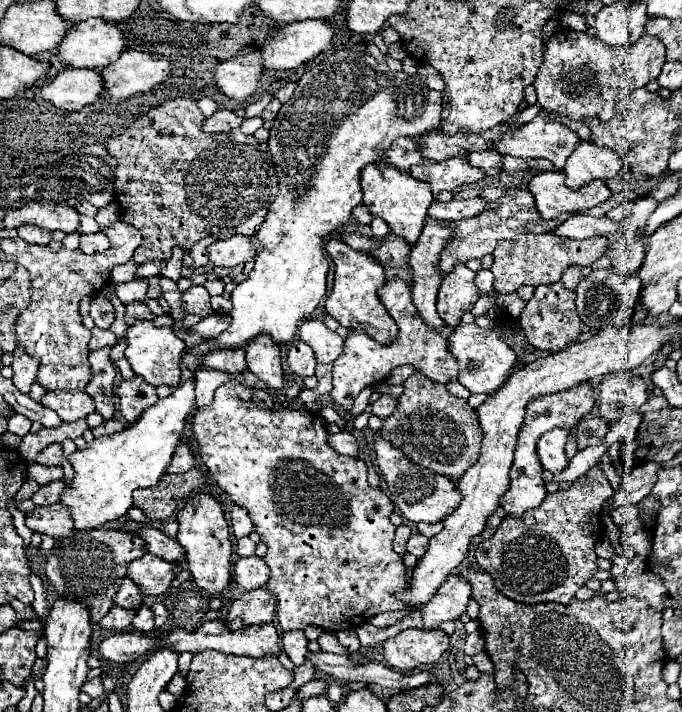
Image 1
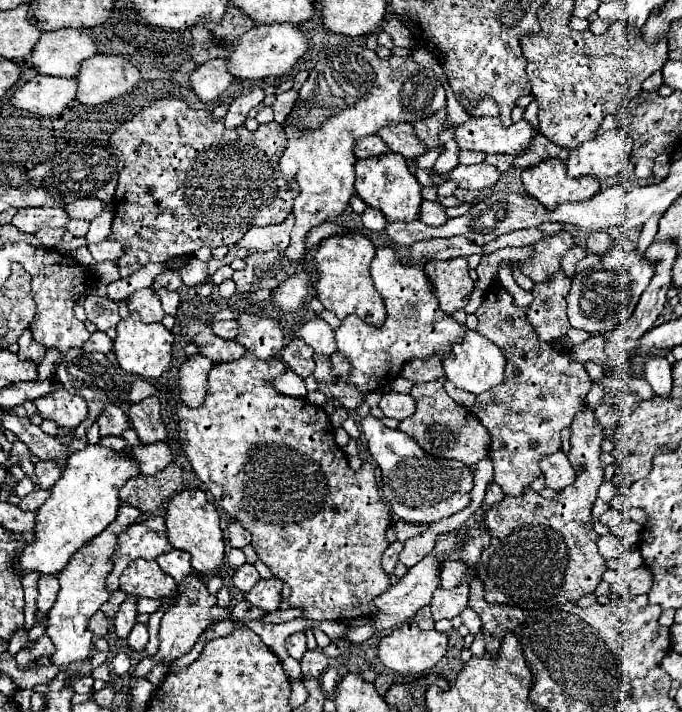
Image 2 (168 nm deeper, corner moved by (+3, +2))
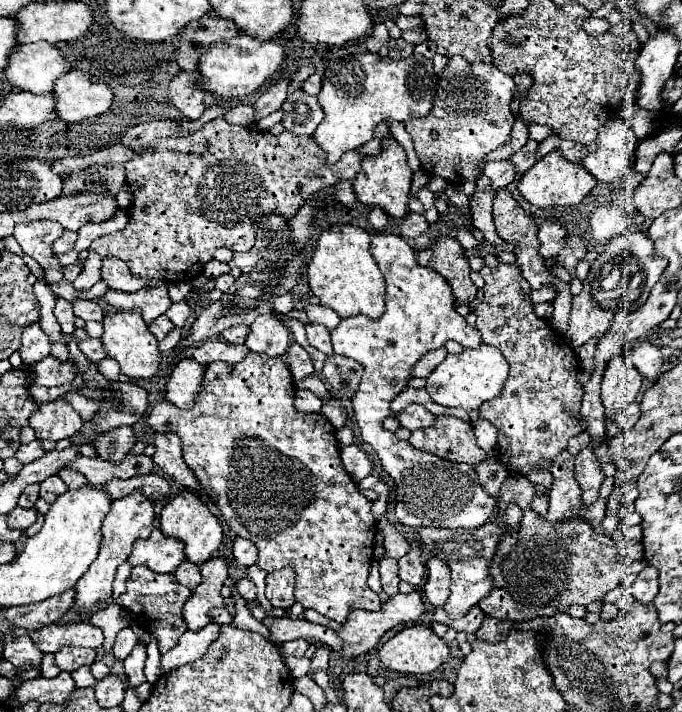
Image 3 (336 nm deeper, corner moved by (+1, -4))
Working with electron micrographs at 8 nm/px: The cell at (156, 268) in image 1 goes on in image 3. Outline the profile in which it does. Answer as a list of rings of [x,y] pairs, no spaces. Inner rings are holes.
[[[100,279],[94,286],[88,291],[88,293],[77,292],[78,299],[82,300],[96,300],[102,296],[108,289],[108,285],[103,279]]]

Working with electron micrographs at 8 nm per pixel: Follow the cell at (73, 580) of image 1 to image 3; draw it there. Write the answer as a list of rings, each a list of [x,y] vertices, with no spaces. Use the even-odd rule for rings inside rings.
[[[153,528],[147,540],[135,540],[133,552],[127,558],[131,566],[145,564],[153,572],[165,572],[165,574],[175,572],[183,560],[185,560],[183,544],[163,536],[159,528]]]

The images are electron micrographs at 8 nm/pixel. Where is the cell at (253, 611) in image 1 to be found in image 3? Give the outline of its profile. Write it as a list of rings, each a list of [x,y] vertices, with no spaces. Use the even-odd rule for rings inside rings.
[[[283,568],[283,570],[275,570],[275,572],[267,574],[265,596],[275,608],[287,610],[295,602],[295,596],[293,596],[295,582],[293,580],[295,580],[295,574],[291,572],[291,568]]]

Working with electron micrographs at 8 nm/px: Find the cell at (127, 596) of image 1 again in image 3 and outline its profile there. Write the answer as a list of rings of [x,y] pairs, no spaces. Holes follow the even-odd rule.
[[[125,626],[119,634],[117,634],[117,638],[115,638],[115,644],[113,644],[113,654],[119,658],[119,660],[125,660],[127,656],[129,656],[129,652],[131,652],[131,648],[137,644],[137,636],[135,636],[135,632],[131,630],[131,626]]]

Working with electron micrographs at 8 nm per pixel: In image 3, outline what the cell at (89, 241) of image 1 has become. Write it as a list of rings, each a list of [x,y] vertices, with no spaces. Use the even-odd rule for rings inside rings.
[[[115,256],[103,258],[101,266],[101,278],[109,284],[113,290],[123,290],[123,292],[137,292],[147,286],[147,280],[135,280],[127,268],[127,264]]]

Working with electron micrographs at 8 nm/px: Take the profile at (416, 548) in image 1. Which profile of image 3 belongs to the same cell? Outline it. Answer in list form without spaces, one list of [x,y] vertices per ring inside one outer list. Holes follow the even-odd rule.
[[[419,548],[409,550],[403,558],[399,558],[399,578],[401,580],[413,586],[419,586],[423,580],[423,574],[425,574],[425,558]]]

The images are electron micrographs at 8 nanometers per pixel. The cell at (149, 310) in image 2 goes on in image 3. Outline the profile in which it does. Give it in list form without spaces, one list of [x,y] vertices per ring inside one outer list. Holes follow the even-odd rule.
[[[159,316],[157,320],[153,320],[149,324],[149,330],[151,330],[153,336],[157,336],[157,340],[163,340],[171,328],[173,328],[173,324],[171,324],[171,320],[167,316]]]

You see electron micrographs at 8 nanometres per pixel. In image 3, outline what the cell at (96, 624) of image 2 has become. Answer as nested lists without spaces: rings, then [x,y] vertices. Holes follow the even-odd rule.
[[[91,622],[83,624],[47,624],[41,630],[29,632],[33,643],[44,653],[55,654],[55,650],[63,646],[83,646],[83,648],[99,648],[103,644],[101,628]]]

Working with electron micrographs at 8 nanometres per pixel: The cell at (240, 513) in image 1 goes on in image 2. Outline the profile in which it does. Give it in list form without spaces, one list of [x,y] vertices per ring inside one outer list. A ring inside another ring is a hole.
[[[233,522],[231,526],[229,526],[229,544],[233,546],[233,548],[243,548],[243,546],[247,546],[251,542],[251,534],[239,524],[239,522]]]

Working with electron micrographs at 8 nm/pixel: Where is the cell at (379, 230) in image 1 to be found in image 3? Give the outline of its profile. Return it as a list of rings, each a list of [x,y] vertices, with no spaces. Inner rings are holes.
[[[373,208],[373,210],[369,212],[369,224],[371,224],[373,230],[381,232],[381,230],[387,226],[387,222],[389,222],[389,216],[387,216],[381,208]]]

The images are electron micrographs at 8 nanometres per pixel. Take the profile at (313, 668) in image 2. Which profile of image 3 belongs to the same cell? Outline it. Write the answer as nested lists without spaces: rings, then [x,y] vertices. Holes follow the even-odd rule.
[[[317,646],[313,658],[311,658],[311,668],[309,668],[309,674],[313,678],[315,672],[319,670],[327,670],[327,664],[329,664],[329,648],[327,646]]]

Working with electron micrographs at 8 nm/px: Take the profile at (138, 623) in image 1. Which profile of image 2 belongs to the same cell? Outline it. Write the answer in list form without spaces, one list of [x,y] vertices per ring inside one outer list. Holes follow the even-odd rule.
[[[135,624],[135,628],[131,630],[131,634],[129,634],[129,638],[127,638],[127,644],[129,644],[129,648],[133,648],[135,652],[141,652],[141,650],[147,646],[147,640],[149,640],[147,626],[145,626],[145,624]]]

